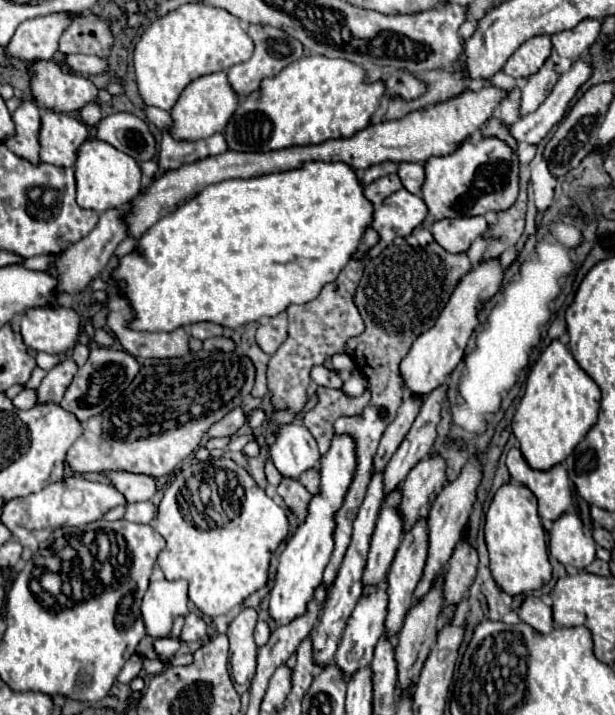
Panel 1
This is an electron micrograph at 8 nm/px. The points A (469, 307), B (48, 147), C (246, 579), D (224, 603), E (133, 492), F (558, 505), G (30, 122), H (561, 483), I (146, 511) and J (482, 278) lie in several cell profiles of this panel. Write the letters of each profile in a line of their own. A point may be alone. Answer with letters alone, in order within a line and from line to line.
A J
B
C D
E
F H
G
I

